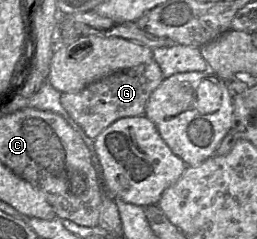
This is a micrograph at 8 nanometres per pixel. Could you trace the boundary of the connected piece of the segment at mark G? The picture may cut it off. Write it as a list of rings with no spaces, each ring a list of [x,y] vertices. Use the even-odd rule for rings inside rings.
[[[152,59],[104,76],[76,93],[61,93],[60,102],[85,133],[90,138],[95,139],[117,119],[145,114],[146,104],[151,93],[161,84],[163,79],[159,64]]]

